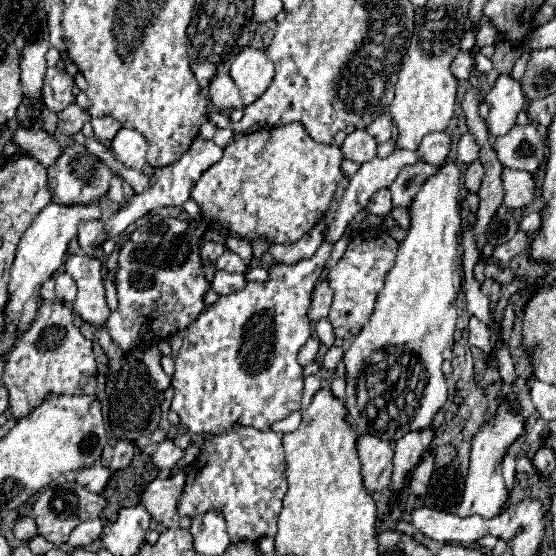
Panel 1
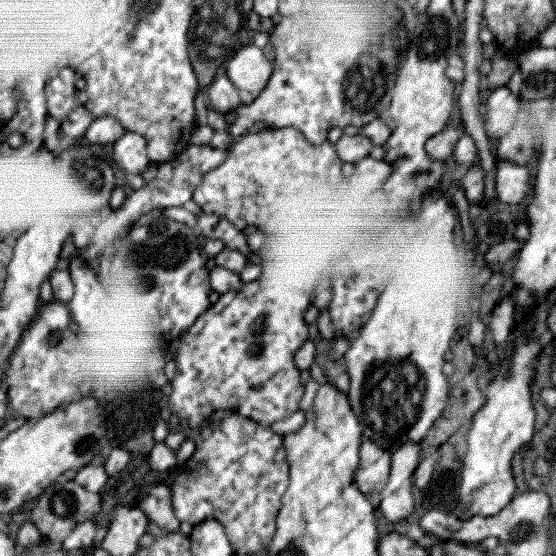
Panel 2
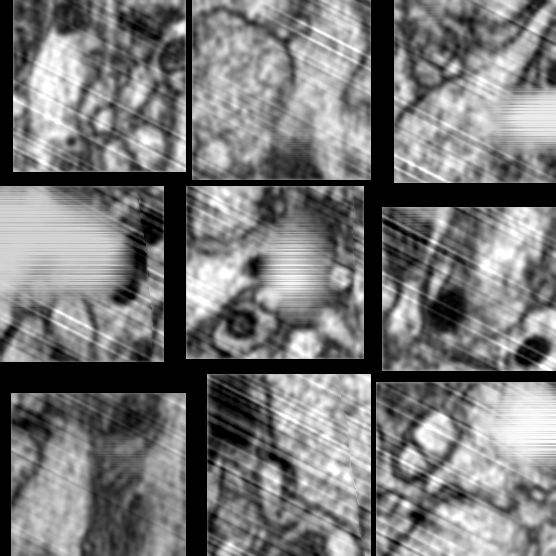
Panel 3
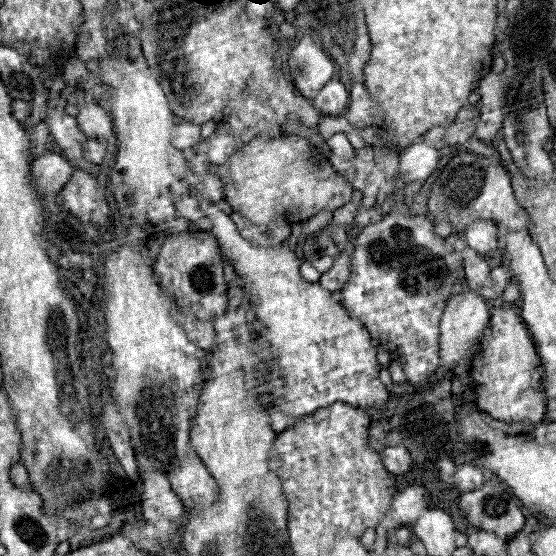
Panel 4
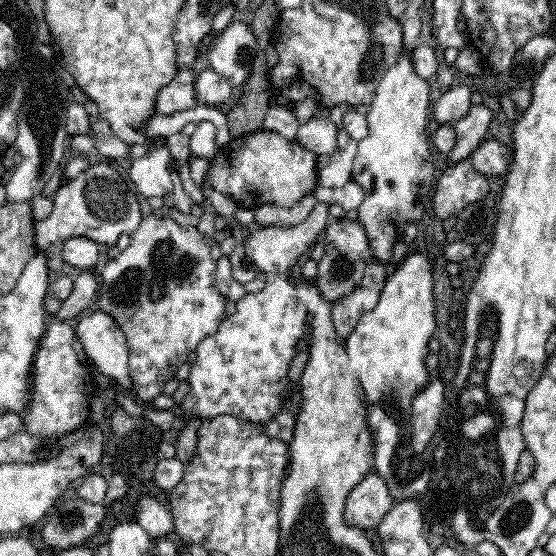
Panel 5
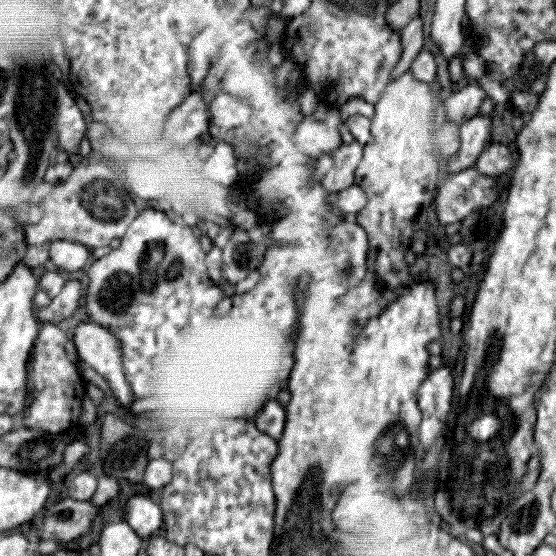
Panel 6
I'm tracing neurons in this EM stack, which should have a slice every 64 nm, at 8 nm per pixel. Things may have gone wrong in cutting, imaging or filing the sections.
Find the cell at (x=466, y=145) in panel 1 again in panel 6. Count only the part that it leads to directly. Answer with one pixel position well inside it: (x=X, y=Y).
(x=447, y=137)

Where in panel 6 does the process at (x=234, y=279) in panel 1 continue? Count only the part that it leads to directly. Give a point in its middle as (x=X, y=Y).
(x=214, y=259)

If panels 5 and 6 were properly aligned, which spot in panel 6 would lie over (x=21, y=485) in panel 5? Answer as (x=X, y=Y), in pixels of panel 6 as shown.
(x=14, y=483)

